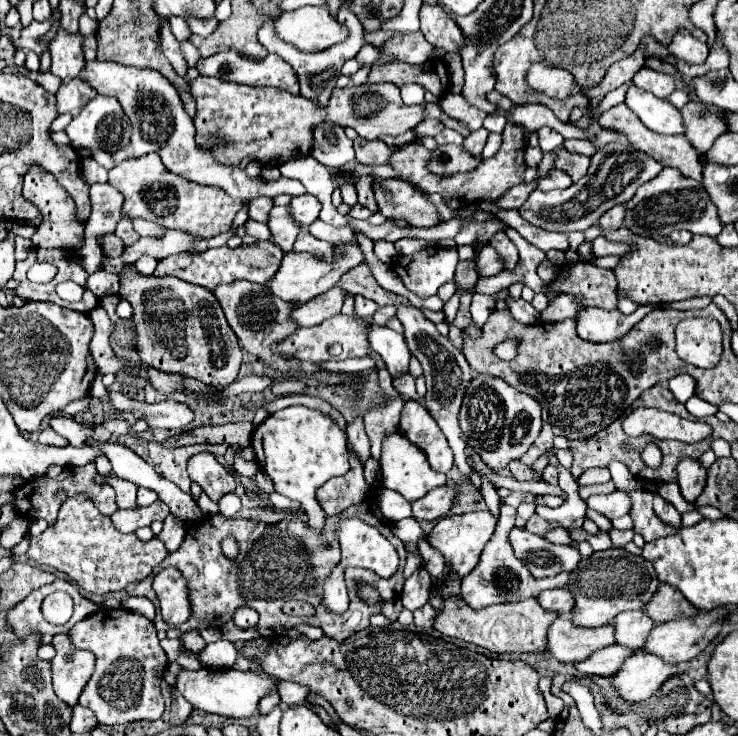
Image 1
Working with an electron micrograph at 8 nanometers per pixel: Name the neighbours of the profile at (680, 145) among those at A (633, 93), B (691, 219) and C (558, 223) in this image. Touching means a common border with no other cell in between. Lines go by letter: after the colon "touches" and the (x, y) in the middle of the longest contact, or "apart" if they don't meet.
A: touches (648, 127)
B: touches (682, 174)
C: touches (642, 152)

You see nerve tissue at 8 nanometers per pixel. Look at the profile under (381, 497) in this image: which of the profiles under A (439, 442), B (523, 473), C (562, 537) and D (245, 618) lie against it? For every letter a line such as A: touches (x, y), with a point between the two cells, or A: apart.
A: apart
B: apart
C: apart
D: apart

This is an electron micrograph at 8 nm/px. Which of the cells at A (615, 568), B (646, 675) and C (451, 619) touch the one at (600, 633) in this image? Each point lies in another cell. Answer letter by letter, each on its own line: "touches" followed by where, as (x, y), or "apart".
A: touches (587, 626)
B: apart
C: touches (546, 632)

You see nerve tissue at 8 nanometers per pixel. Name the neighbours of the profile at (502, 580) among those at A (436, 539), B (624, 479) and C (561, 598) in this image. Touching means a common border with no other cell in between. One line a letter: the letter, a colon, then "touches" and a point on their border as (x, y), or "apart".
A: touches (482, 550)
B: apart
C: touches (549, 589)

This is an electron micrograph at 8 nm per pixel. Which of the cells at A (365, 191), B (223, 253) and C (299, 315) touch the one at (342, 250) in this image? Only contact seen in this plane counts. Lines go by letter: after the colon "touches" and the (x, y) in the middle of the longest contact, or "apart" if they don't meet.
A: apart
B: touches (276, 270)
C: touches (316, 296)

